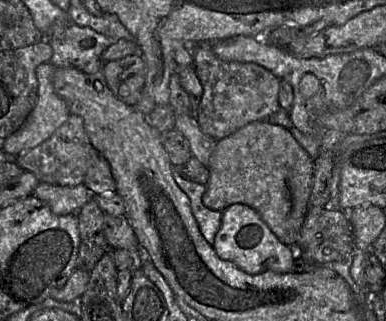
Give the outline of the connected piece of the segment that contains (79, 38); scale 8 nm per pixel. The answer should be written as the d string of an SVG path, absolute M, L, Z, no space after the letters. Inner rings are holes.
M71 24L63 39L48 41L53 49L50 62L94 74L103 69L102 53L116 41L89 27Z

